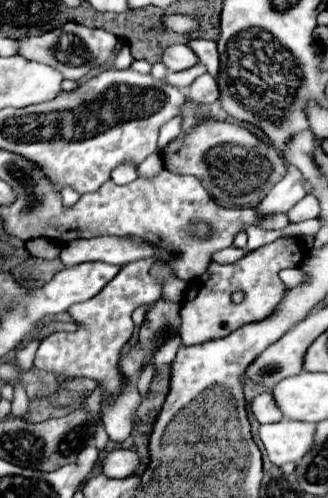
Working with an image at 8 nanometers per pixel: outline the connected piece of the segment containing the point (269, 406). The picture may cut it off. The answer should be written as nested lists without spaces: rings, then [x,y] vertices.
[[[264,392],[264,394],[254,398],[252,412],[254,412],[254,416],[256,416],[256,420],[260,424],[270,424],[270,422],[284,420],[284,416],[282,416],[280,408],[276,406],[276,400],[274,400],[274,396],[270,392]]]

